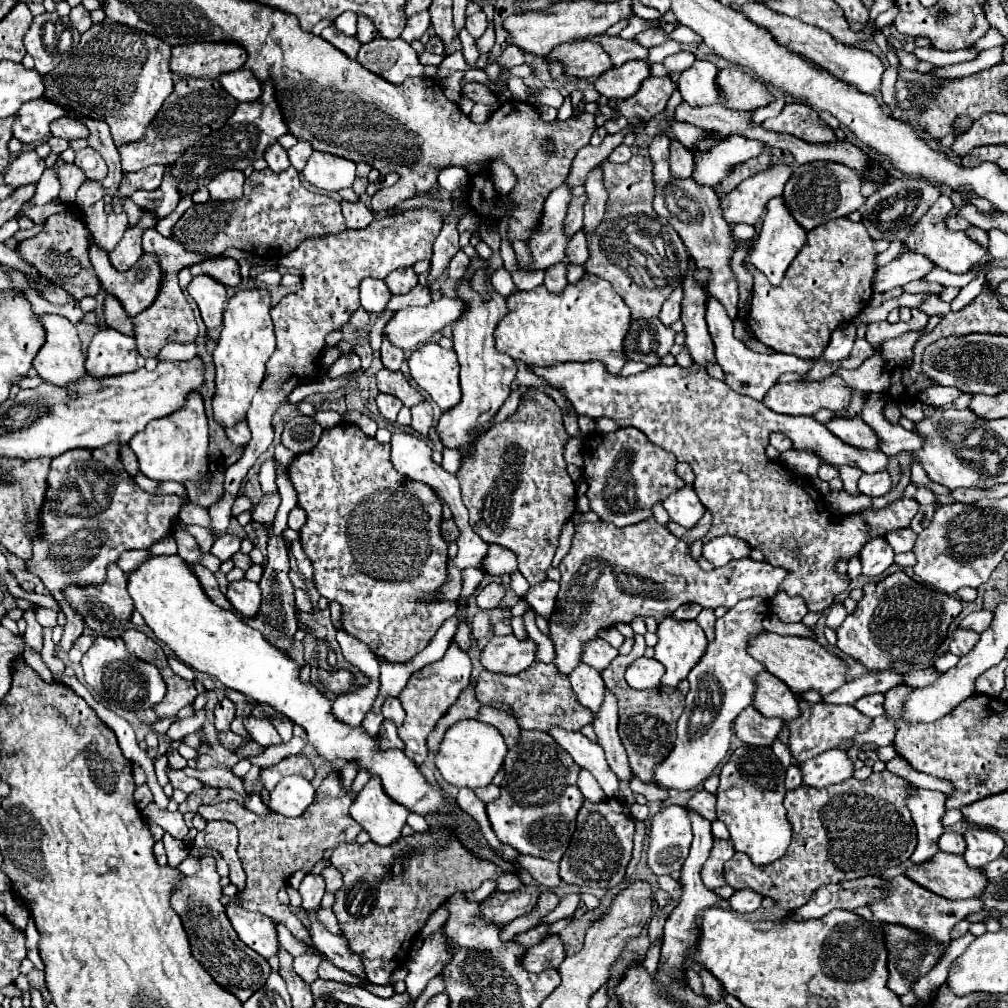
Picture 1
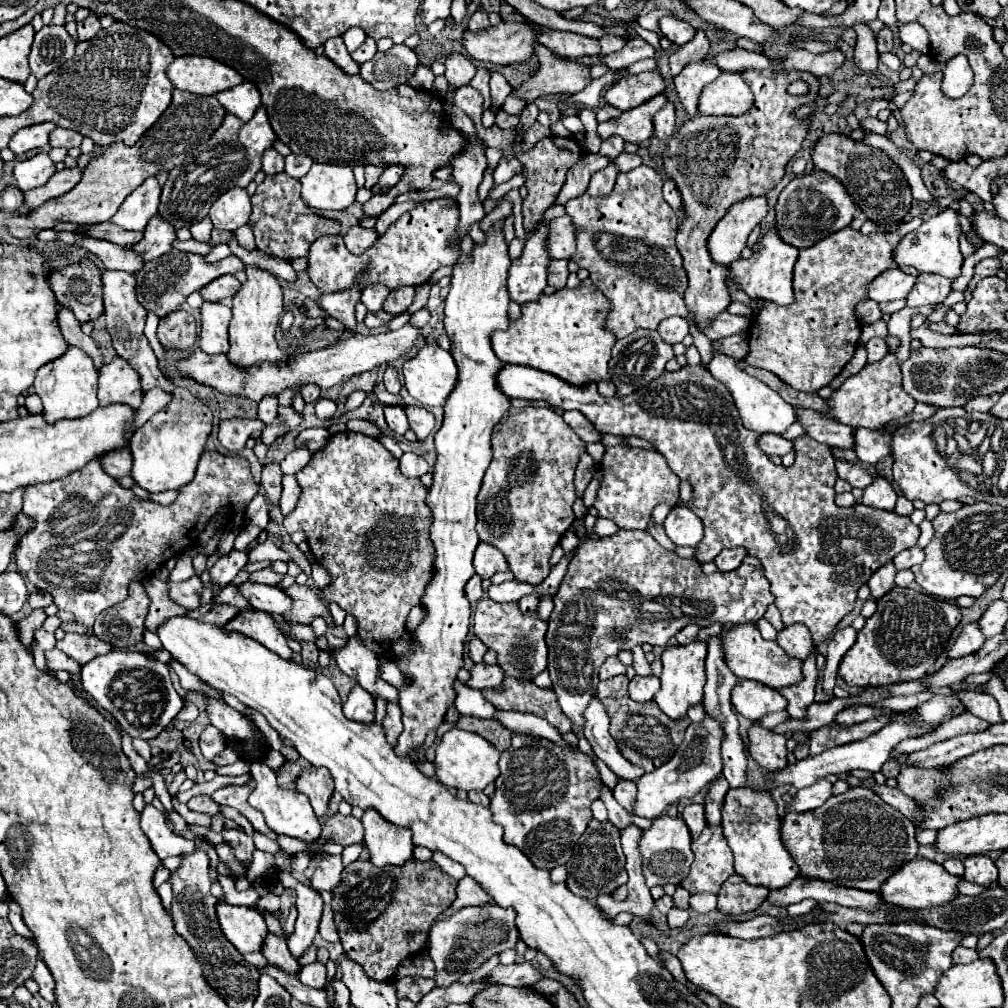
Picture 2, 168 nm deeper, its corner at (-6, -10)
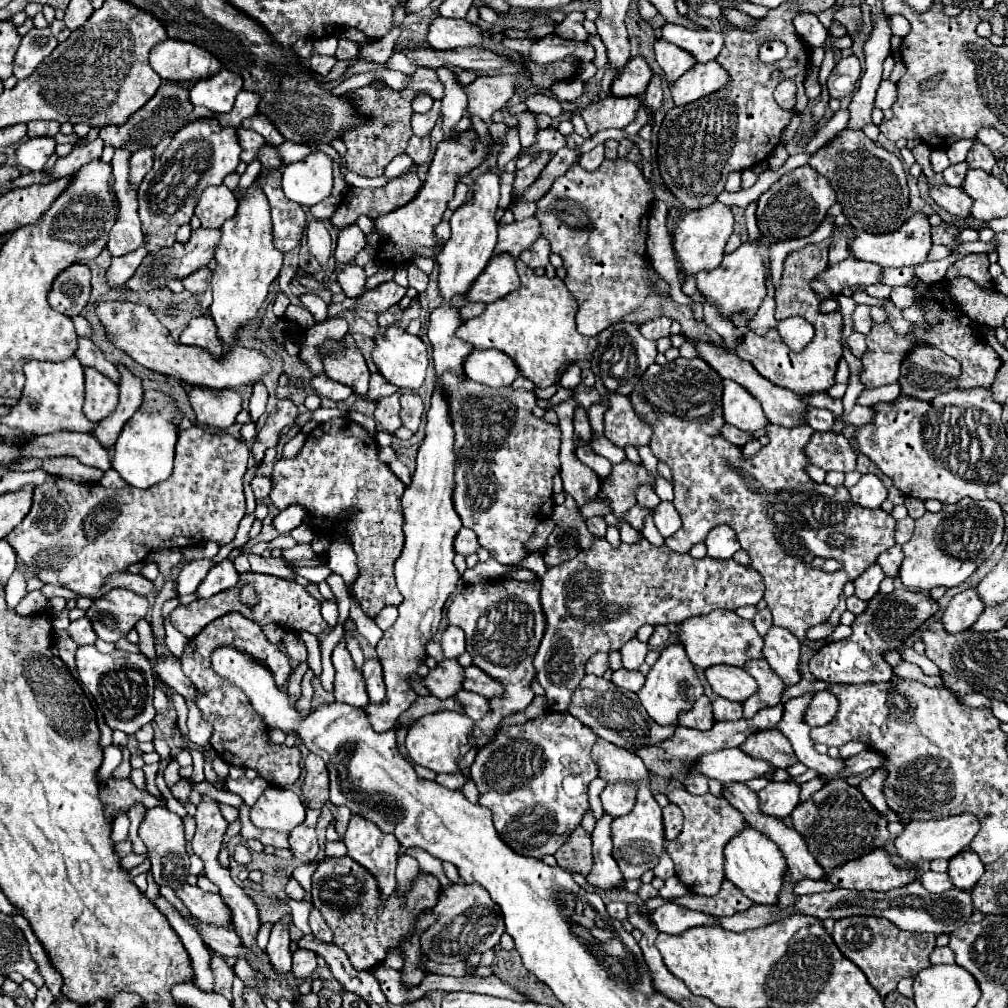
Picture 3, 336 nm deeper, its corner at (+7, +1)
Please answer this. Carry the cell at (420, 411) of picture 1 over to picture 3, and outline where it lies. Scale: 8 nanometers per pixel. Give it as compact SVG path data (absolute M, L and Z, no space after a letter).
M403 393L401 395L401 413L399 415L401 415L403 425L415 433L419 423L421 423L421 415L423 415L423 403L421 403L419 395Z

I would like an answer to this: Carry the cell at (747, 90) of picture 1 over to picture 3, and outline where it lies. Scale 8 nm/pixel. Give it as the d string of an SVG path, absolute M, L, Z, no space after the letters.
M709 61L697 63L691 71L687 71L687 75L681 75L679 81L671 85L671 93L675 105L687 105L695 99L717 93L727 85L731 85L729 73L717 61Z

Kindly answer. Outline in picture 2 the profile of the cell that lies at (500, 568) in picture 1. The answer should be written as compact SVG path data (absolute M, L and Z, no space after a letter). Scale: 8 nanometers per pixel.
M480 542L476 548L476 554L474 554L474 568L476 568L478 576L492 578L492 574L496 574L500 570L508 570L508 562L506 562L504 554L500 554L500 550Z

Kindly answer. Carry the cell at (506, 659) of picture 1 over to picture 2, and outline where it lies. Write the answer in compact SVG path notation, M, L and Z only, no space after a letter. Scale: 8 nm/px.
M474 664L470 670L470 680L466 682L466 686L472 686L476 690L484 690L484 688L500 686L502 680L504 680L504 672L496 664L494 666Z

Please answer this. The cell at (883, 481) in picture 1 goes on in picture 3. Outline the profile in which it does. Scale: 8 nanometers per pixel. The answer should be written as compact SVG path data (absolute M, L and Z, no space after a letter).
M871 473L863 475L859 483L849 489L849 493L855 503L859 503L861 507L871 507L871 509L881 507L881 503L887 499L887 489L883 487L881 479Z

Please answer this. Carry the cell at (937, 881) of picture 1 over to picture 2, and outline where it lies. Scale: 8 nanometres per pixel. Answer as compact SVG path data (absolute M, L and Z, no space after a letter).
M916 858L912 862L906 862L900 870L896 870L896 874L892 874L892 878L888 878L888 882L884 882L884 886L880 886L880 898L884 896L884 900L892 906L902 906L902 908L924 908L924 906L942 906L946 902L950 902L952 898L956 898L956 886L962 878L948 874L940 864L930 862L930 860L922 860Z

